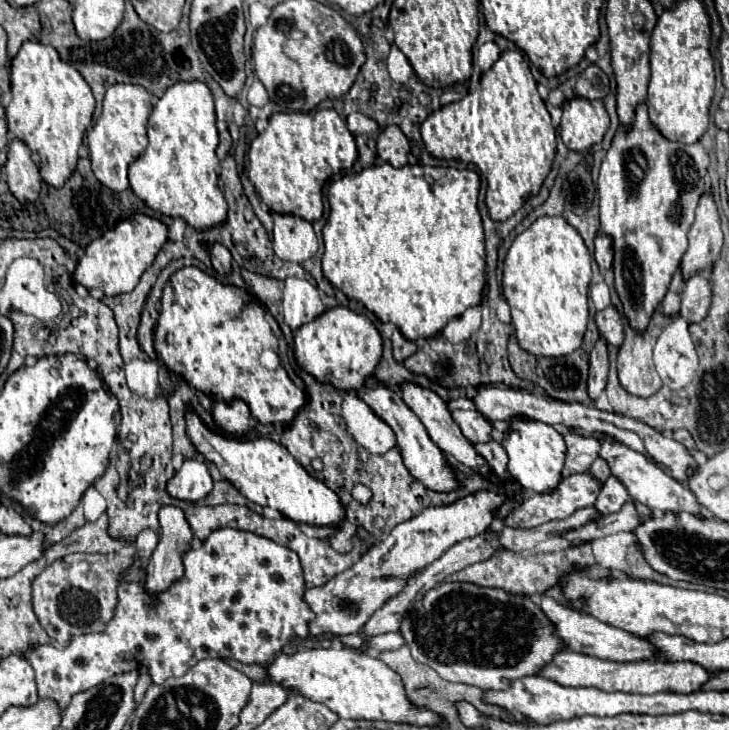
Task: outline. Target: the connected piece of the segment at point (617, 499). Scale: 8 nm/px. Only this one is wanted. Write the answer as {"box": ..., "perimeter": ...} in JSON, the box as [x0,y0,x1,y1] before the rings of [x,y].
{"box":[595,475,629,515],"perimeter":[[[611,475],[603,483],[603,489],[599,493],[599,499],[597,499],[595,507],[601,511],[601,515],[611,515],[611,513],[619,511],[625,501],[629,501],[627,487],[615,475]]]}

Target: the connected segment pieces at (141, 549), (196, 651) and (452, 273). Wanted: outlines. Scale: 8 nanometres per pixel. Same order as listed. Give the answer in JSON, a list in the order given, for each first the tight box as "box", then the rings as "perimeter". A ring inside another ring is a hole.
[{"box":[135,531,159,561],"perimeter":[[[141,531],[141,535],[137,535],[137,539],[135,539],[137,555],[147,561],[151,557],[151,553],[155,551],[157,541],[159,541],[159,535],[155,531]]]},{"box":[27,527,315,711],"perimeter":[[[231,527],[213,531],[199,549],[185,553],[185,577],[173,583],[169,591],[159,595],[157,607],[151,607],[149,597],[143,591],[143,571],[141,561],[137,559],[133,571],[125,575],[125,583],[119,591],[117,611],[103,633],[79,635],[71,639],[69,647],[63,651],[53,645],[33,647],[29,651],[27,657],[35,671],[39,699],[53,699],[63,711],[75,693],[87,691],[89,687],[95,687],[117,673],[125,673],[137,667],[147,667],[153,683],[163,683],[169,677],[185,675],[201,659],[209,657],[229,657],[241,663],[261,665],[265,659],[271,659],[275,653],[279,653],[293,637],[301,637],[303,641],[311,637],[309,623],[315,615],[305,603],[303,593],[303,569],[295,551],[289,551],[271,539]]]},{"box":[321,163,485,341],"perimeter":[[[383,163],[383,165],[363,169],[357,175],[349,175],[335,181],[329,187],[329,195],[327,195],[331,213],[323,227],[323,245],[325,245],[325,253],[321,259],[323,275],[335,289],[341,289],[349,299],[363,303],[371,313],[375,313],[381,319],[381,323],[393,323],[407,341],[429,339],[437,335],[451,319],[461,317],[467,307],[475,307],[481,303],[481,291],[485,287],[485,241],[483,241],[481,217],[477,211],[477,195],[479,195],[479,175],[471,169],[453,169],[453,167],[445,169],[445,167],[405,165],[397,169],[389,163]]]}]

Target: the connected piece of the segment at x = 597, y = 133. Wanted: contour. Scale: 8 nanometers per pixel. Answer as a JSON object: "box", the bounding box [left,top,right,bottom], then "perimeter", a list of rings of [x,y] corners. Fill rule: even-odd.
{"box":[559,97,610,151],"perimeter":[[[573,97],[563,103],[559,135],[569,151],[585,151],[591,145],[601,143],[609,126],[610,119],[603,101]]]}

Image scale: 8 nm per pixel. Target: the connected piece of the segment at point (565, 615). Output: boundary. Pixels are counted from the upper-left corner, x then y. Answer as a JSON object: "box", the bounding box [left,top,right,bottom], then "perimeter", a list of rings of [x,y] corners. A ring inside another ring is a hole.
{"box":[541,595,655,661],"perimeter":[[[545,595],[541,599],[541,611],[545,613],[545,617],[553,623],[555,635],[563,641],[565,649],[575,651],[575,653],[585,653],[591,657],[599,657],[599,659],[609,659],[609,661],[641,661],[641,659],[653,659],[655,655],[655,647],[651,643],[647,643],[645,639],[631,635],[623,629],[617,629],[613,625],[607,625],[603,621],[599,621],[597,617],[583,613],[579,609],[561,605],[559,601],[555,601],[551,595]]]}

